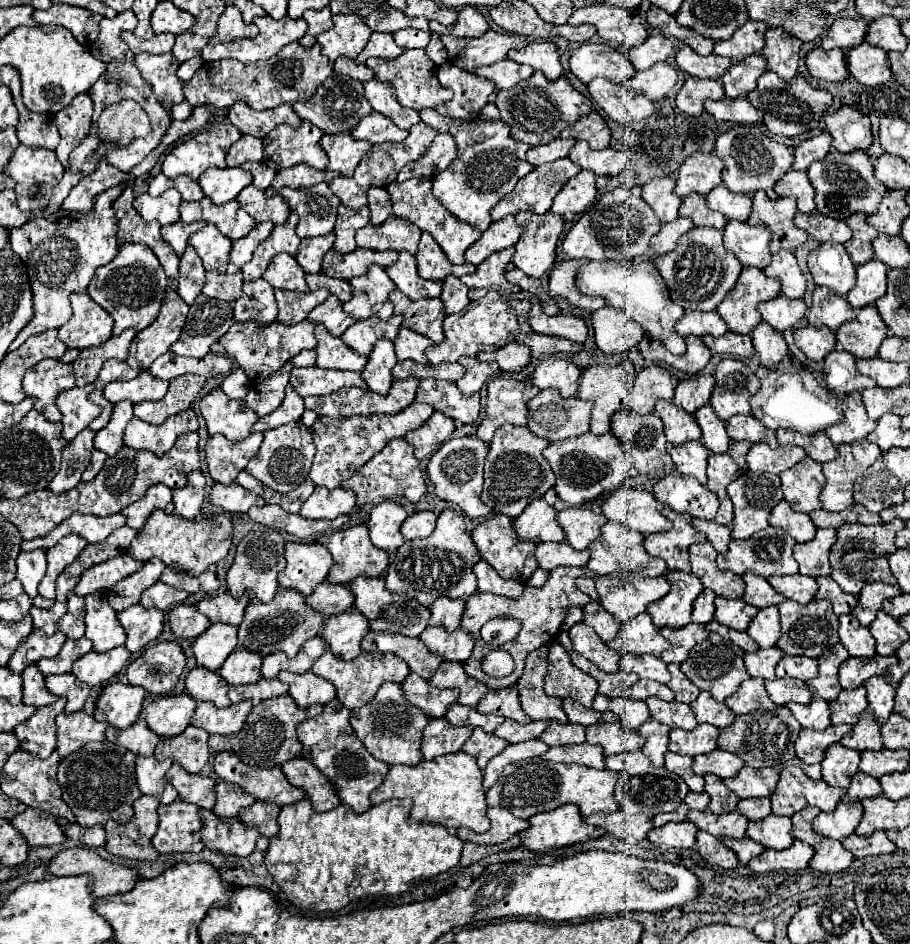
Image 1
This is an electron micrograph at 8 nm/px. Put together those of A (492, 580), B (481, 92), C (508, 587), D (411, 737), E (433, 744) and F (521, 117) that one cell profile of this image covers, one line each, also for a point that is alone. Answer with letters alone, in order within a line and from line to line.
A C
B
D
E
F

